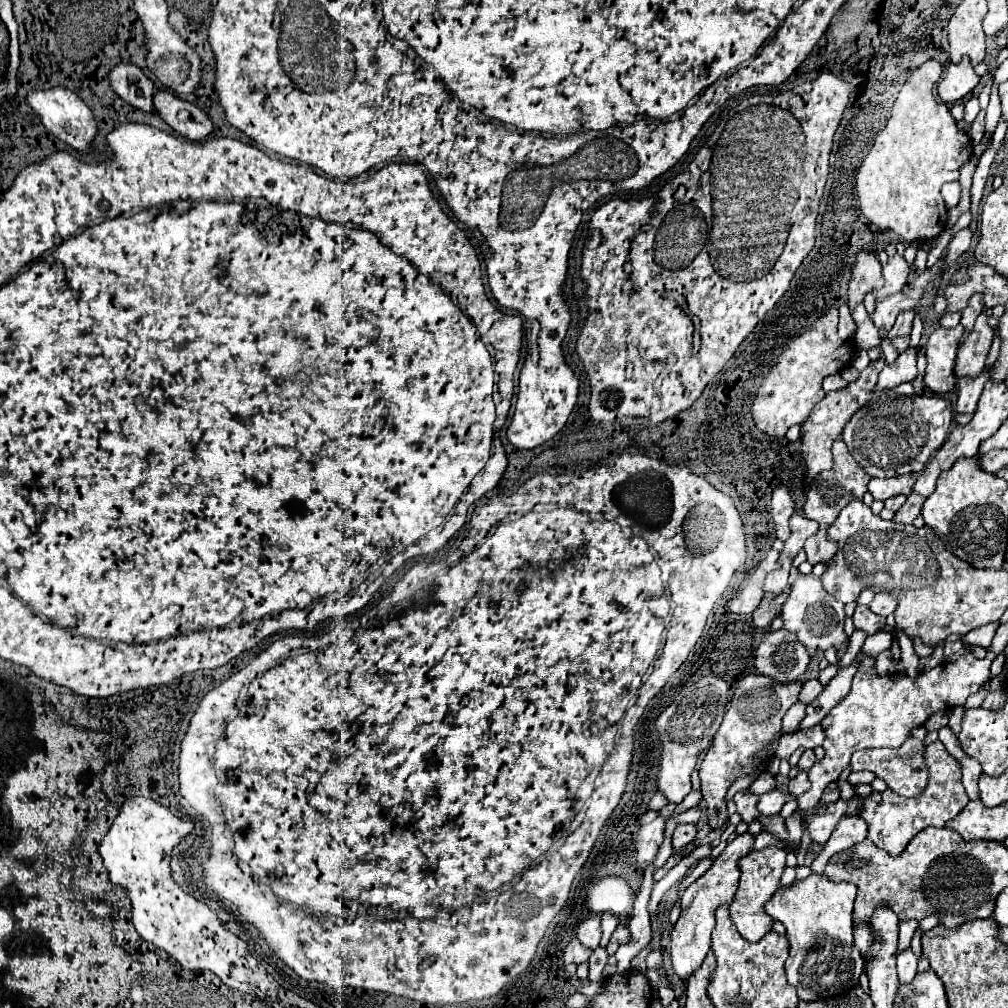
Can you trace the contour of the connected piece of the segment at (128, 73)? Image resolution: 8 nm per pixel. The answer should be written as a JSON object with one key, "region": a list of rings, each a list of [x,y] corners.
{"region":[[[121,60],[119,64],[115,64],[109,72],[109,80],[111,80],[111,88],[115,90],[117,96],[121,96],[127,104],[151,112],[153,102],[151,96],[155,92],[155,84],[151,78],[145,76],[145,72],[133,64],[133,62],[125,62]]]}

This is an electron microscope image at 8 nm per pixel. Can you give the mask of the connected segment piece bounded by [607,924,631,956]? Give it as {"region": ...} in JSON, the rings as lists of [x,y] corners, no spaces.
{"region":[[[619,924],[619,926],[617,926],[617,930],[613,932],[613,936],[611,936],[609,944],[607,944],[607,952],[613,956],[613,954],[615,954],[615,950],[617,950],[621,944],[625,944],[629,938],[631,938],[629,928],[627,928],[625,924]]]}

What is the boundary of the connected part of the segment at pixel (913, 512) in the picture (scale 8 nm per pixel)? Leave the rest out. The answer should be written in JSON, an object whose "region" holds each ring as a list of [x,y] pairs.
{"region":[[[911,494],[909,498],[907,498],[907,502],[895,512],[895,518],[893,518],[893,522],[901,522],[901,524],[911,524],[917,516],[919,516],[919,512],[921,512],[921,506],[923,506],[923,502],[925,502],[925,498],[923,496],[919,496],[919,494]]]}

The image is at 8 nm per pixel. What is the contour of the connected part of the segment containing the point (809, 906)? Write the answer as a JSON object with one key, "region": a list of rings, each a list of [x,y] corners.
{"region":[[[811,874],[779,890],[765,904],[765,912],[787,928],[789,958],[785,962],[787,980],[795,986],[801,1000],[819,1000],[837,996],[859,982],[863,958],[853,946],[853,882],[833,882],[825,874]]]}

